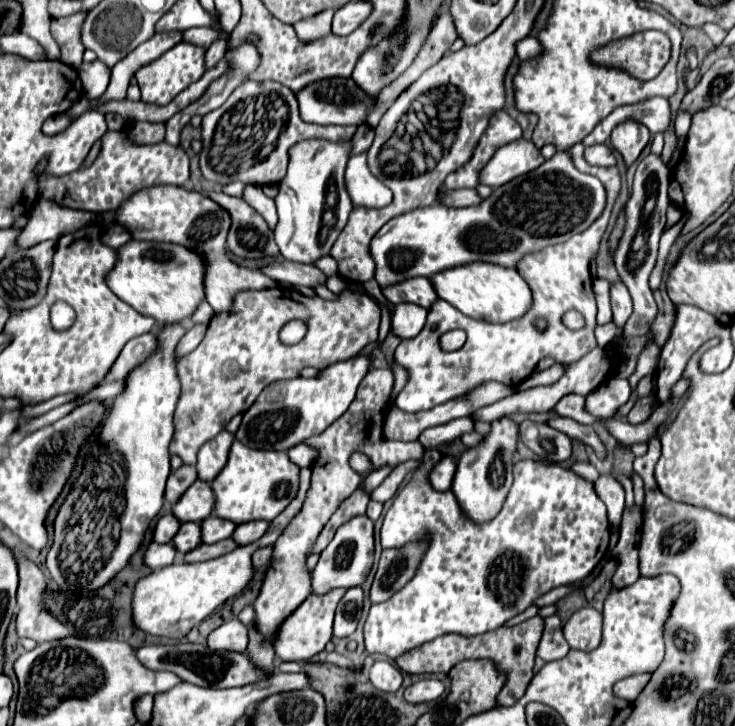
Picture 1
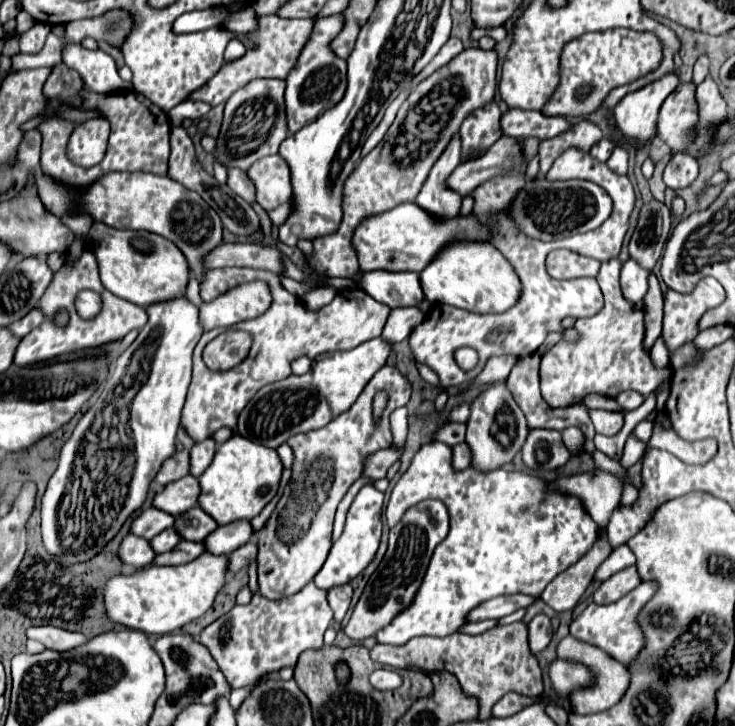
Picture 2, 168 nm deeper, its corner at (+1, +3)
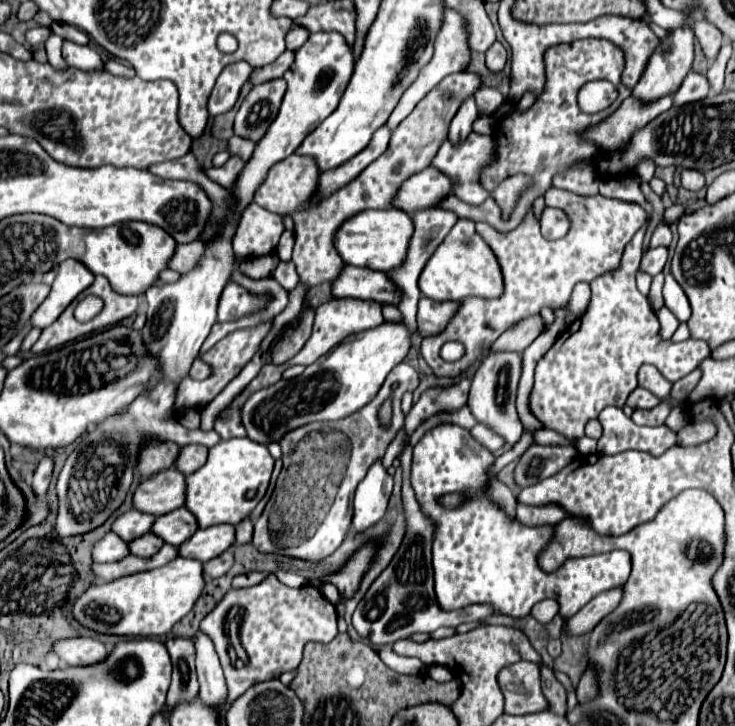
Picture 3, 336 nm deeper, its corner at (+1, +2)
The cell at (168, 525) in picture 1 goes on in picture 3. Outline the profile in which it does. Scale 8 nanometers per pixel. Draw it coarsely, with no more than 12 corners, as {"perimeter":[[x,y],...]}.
{"perimeter":[[129,510],[113,522],[125,542],[151,530],[151,514]]}

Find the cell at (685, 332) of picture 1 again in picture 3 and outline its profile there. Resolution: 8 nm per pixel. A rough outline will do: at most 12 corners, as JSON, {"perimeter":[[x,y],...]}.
{"perimeter":[[673,274],[665,276],[665,306],[687,322],[691,316],[689,300]]}

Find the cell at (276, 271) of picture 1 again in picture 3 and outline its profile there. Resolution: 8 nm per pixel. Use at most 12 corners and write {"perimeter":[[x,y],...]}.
{"perimeter":[[203,240],[177,244],[167,268],[185,274],[205,252]]}

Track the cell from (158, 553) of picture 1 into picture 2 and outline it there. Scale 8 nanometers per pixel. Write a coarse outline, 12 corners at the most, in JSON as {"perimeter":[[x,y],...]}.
{"perimeter":[[127,535],[119,557],[135,569],[151,565],[157,553],[149,541]]}

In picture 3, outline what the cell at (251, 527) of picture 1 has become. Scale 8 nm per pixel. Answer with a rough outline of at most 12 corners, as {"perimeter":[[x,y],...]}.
{"perimeter":[[227,524],[197,530],[179,556],[207,562],[235,542]]}

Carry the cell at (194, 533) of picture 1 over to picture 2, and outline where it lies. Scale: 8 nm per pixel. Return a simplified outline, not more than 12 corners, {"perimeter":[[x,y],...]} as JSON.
{"perimeter":[[165,529],[151,539],[157,553],[179,545],[177,529]]}

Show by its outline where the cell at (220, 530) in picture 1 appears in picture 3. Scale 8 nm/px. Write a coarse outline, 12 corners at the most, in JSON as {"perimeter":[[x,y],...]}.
{"perimeter":[[187,508],[155,518],[151,532],[171,546],[197,530]]}

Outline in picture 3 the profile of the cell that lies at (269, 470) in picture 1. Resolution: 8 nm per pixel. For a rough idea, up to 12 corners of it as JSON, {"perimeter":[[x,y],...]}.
{"perimeter":[[221,440],[185,476],[199,528],[239,524],[273,472],[265,444]]}

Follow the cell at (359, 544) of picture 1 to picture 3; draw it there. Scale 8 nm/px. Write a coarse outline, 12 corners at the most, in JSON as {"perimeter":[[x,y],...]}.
{"perimeter":[[379,458],[353,502],[357,532],[383,518],[393,476]]}

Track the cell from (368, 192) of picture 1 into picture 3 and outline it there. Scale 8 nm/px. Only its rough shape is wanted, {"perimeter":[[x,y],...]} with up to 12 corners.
{"perimeter":[[445,8],[435,54],[403,92],[395,128],[445,76],[467,70],[467,20]]}

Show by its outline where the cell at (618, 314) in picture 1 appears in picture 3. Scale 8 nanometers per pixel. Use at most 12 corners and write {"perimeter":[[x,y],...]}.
{"perimeter":[[665,246],[643,254],[641,268],[655,276],[667,264]]}

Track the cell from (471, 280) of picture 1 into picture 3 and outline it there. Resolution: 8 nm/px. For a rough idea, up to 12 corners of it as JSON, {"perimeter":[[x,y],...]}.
{"perimeter":[[457,220],[419,276],[437,302],[497,298],[503,276],[475,224]]}

